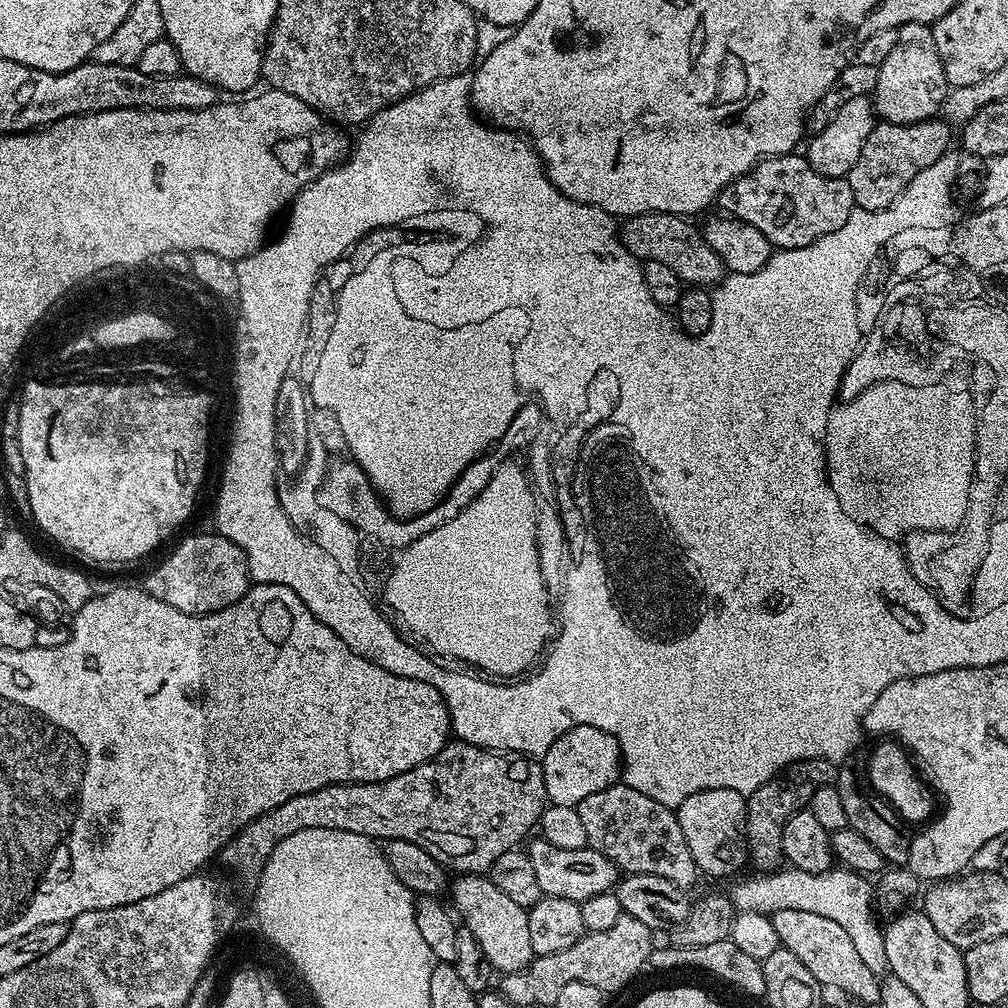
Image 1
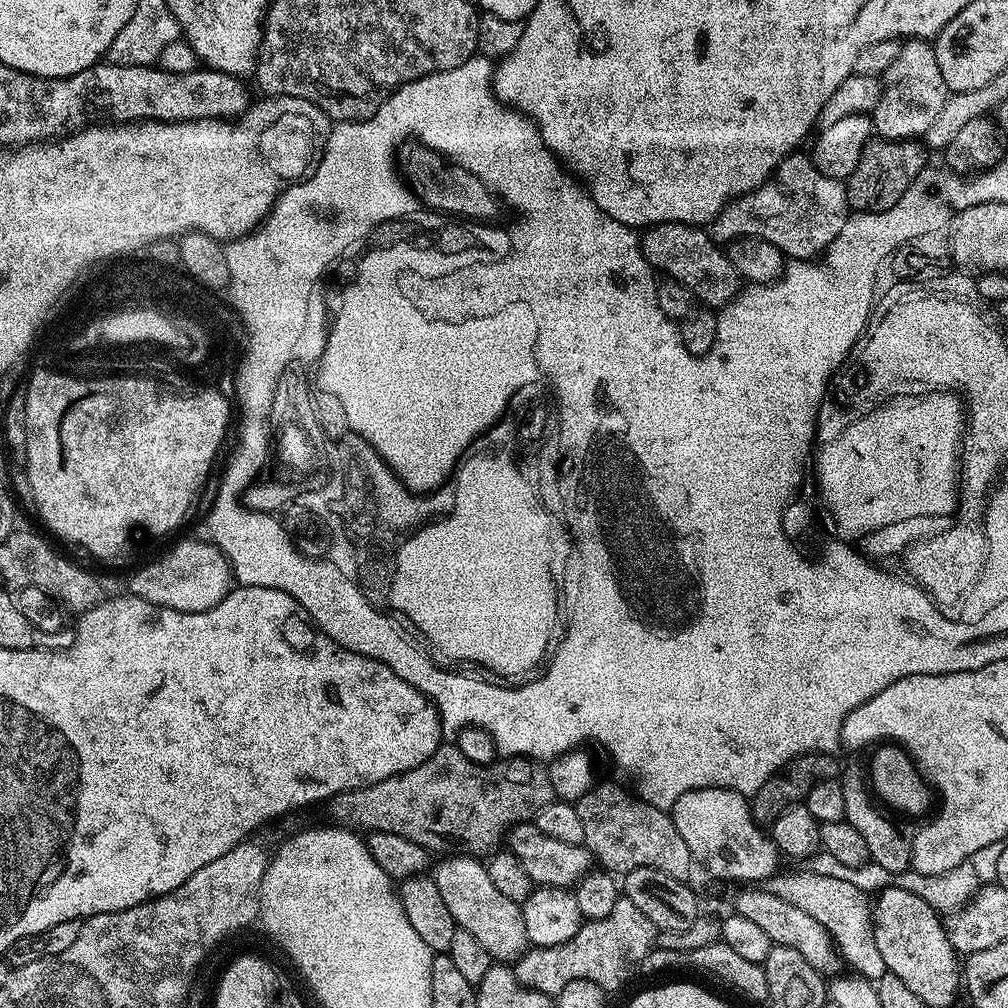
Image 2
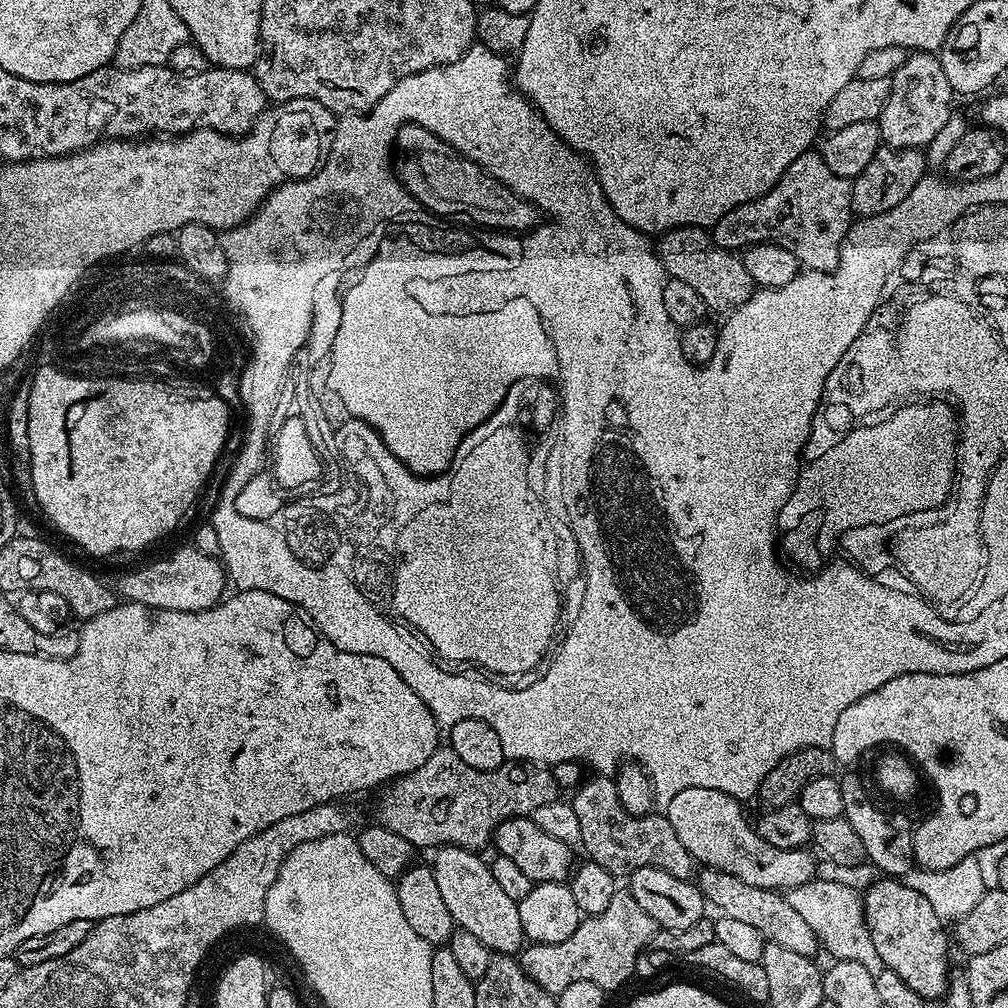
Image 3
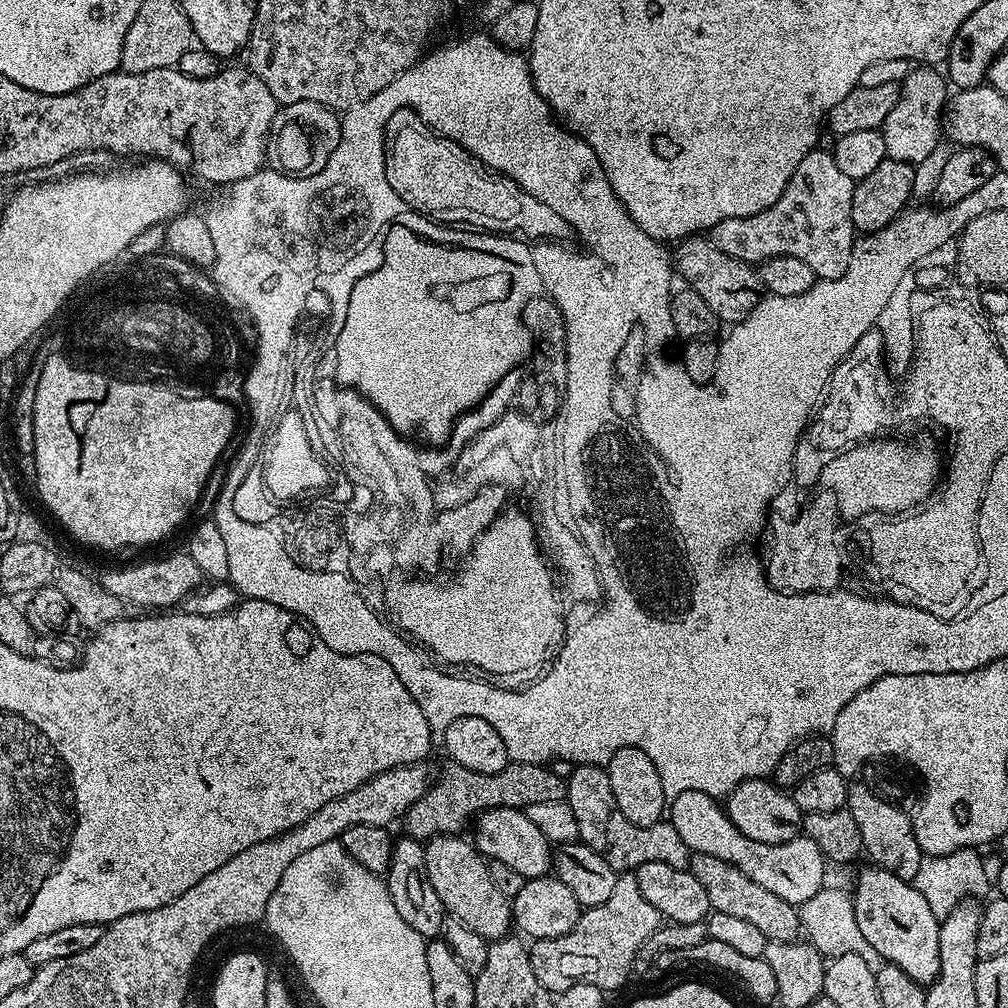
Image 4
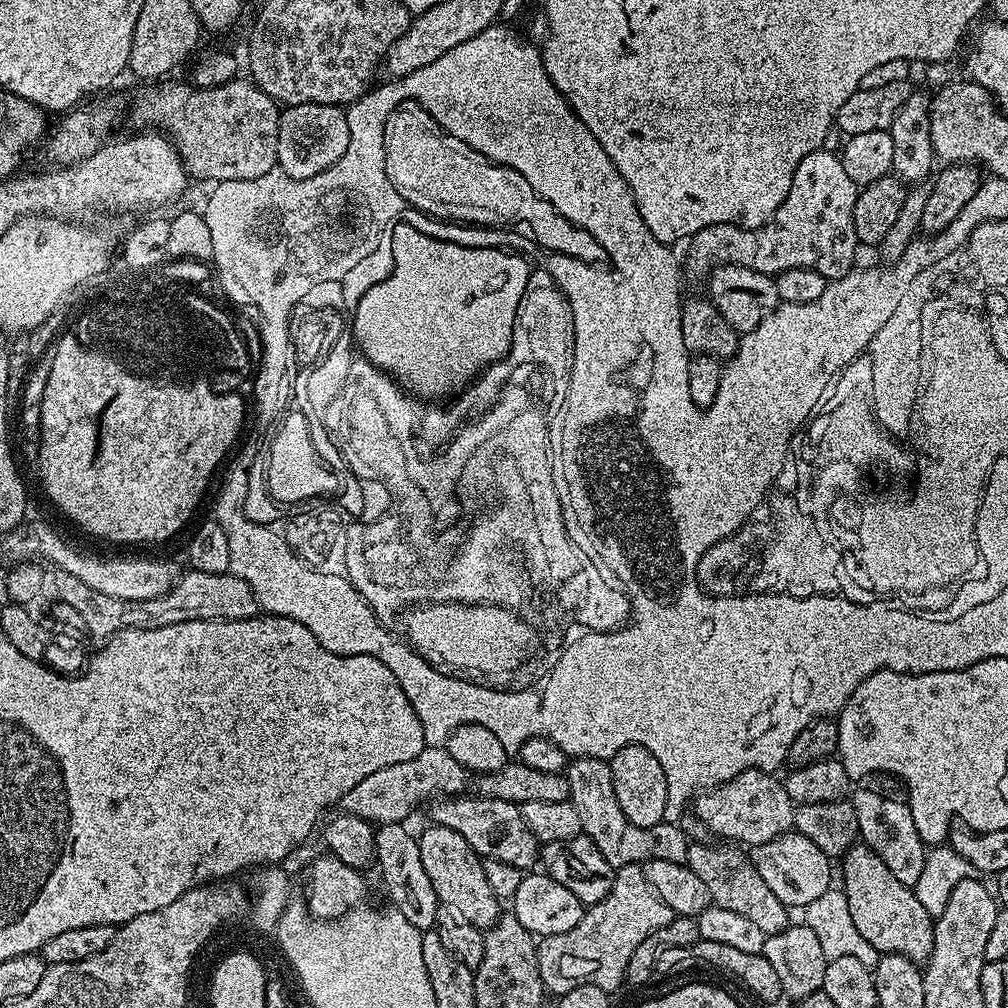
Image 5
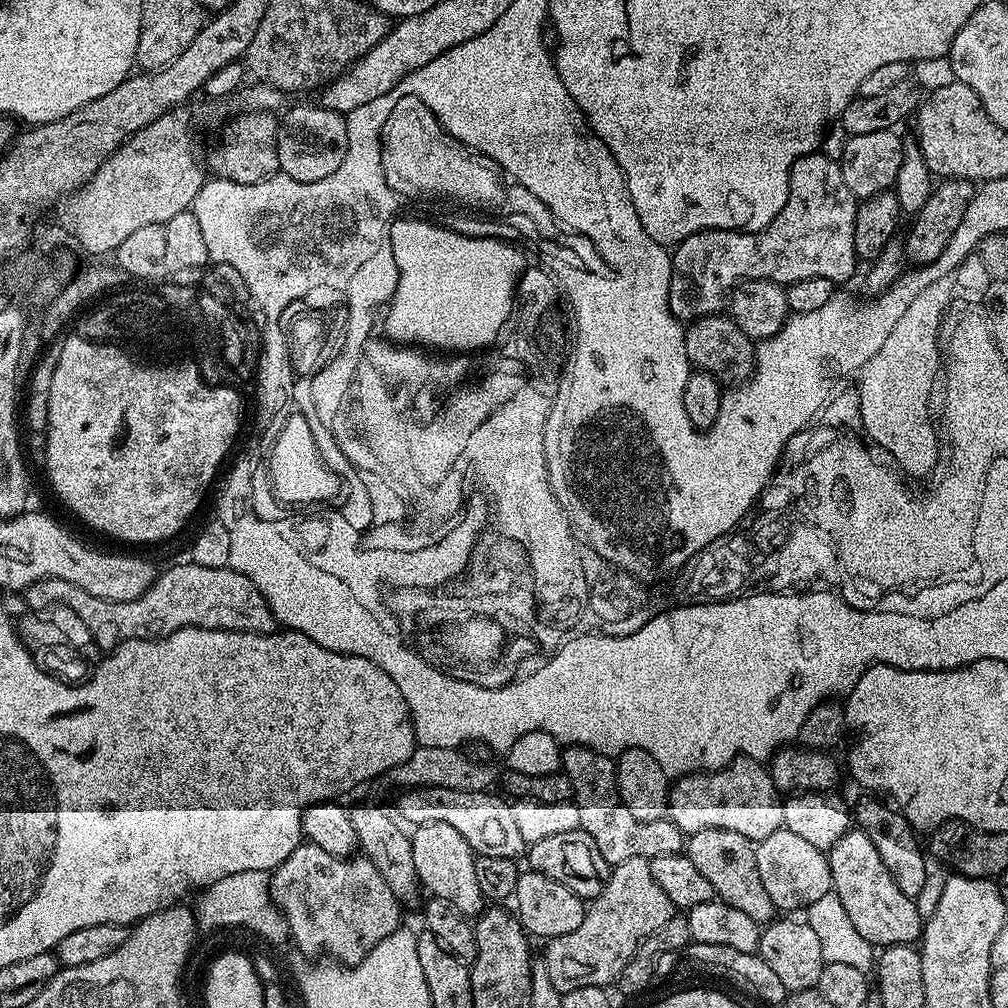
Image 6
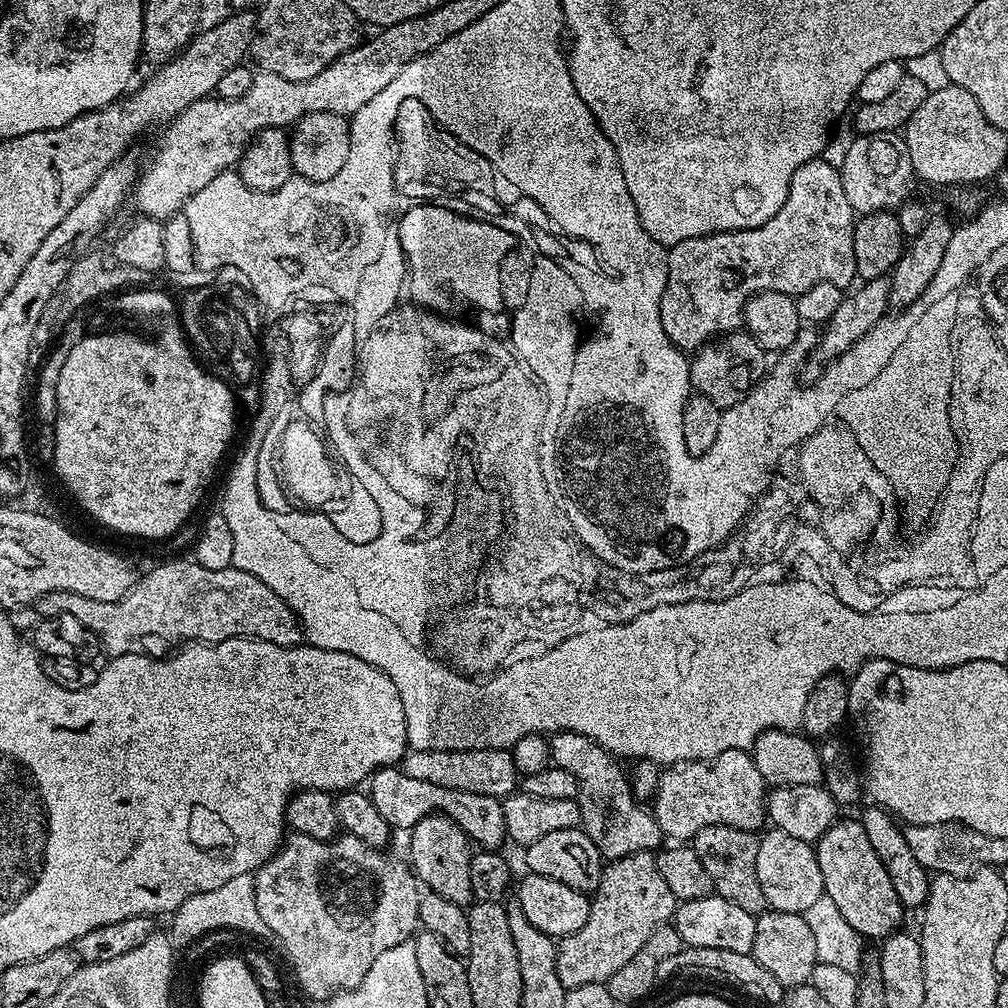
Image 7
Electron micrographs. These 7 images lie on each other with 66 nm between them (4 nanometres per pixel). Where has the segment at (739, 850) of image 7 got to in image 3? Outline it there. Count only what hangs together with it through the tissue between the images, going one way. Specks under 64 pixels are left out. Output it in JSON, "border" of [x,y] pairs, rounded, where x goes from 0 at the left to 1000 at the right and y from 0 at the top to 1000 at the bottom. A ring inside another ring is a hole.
{"border":[[[695,860],[692,880],[703,898],[706,897],[715,909],[732,911],[736,915],[748,919],[752,927],[756,927],[759,935],[780,938],[780,942],[789,942],[797,948],[809,949],[812,944],[812,934],[803,916],[791,907],[788,899],[784,899],[781,888],[765,881],[749,881],[744,875],[736,875],[736,871],[728,871],[728,867],[720,867],[716,863]]]}

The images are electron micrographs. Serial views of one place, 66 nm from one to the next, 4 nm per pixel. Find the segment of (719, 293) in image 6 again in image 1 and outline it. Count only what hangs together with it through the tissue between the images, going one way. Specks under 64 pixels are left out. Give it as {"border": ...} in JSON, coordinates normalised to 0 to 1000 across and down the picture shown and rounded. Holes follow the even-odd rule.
{"border":[[[790,154],[763,155],[762,158],[754,160],[745,171],[719,185],[712,195],[713,205],[718,205],[715,207],[721,213],[756,228],[756,232],[760,232],[762,239],[771,247],[795,246],[831,228],[831,224],[835,224],[839,216],[843,216],[847,205],[843,185],[838,176],[812,173],[804,165],[802,158],[797,154]]]}

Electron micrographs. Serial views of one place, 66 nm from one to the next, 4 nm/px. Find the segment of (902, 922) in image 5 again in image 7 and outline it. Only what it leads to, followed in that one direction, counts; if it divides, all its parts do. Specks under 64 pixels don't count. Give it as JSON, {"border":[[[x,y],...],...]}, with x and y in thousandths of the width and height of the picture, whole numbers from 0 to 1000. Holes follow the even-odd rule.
{"border":[[[830,813],[808,840],[812,860],[815,863],[818,889],[823,890],[827,899],[831,899],[839,915],[843,915],[853,929],[880,931],[896,918],[893,916],[897,913],[899,902],[887,884],[883,867],[879,867],[879,859],[875,859],[875,851],[867,847],[867,839],[863,839],[863,831],[859,831],[859,823],[852,813]]]}

